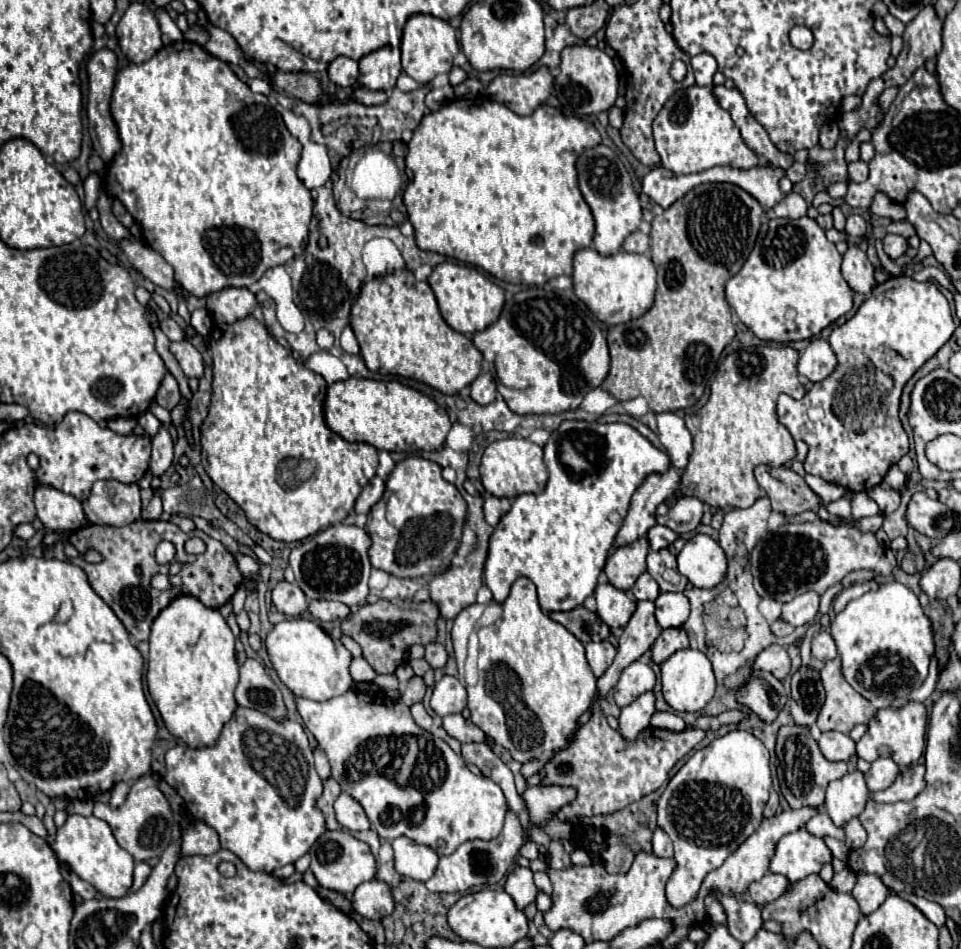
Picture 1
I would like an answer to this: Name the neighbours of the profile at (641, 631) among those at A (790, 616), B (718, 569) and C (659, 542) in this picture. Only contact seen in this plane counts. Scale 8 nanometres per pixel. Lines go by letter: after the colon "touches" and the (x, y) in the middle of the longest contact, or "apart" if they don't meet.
A: apart
B: apart
C: apart

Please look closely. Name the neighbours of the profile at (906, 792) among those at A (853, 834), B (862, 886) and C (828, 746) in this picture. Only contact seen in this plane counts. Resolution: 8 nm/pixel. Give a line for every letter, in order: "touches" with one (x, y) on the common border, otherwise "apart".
A: apart
B: apart
C: apart

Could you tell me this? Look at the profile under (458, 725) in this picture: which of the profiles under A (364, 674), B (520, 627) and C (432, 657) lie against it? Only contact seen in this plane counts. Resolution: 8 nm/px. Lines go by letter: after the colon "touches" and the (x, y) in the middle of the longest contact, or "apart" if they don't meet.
A: apart
B: touches (478, 727)
C: apart

